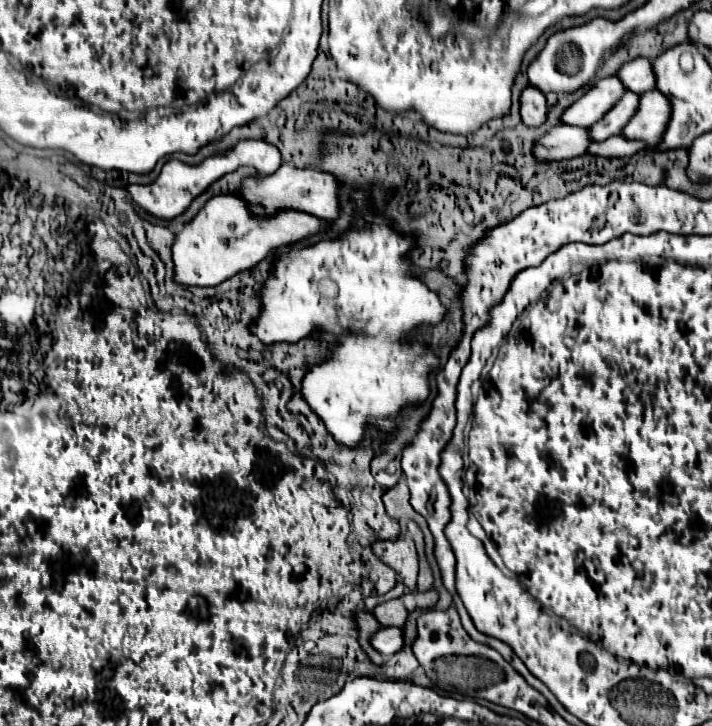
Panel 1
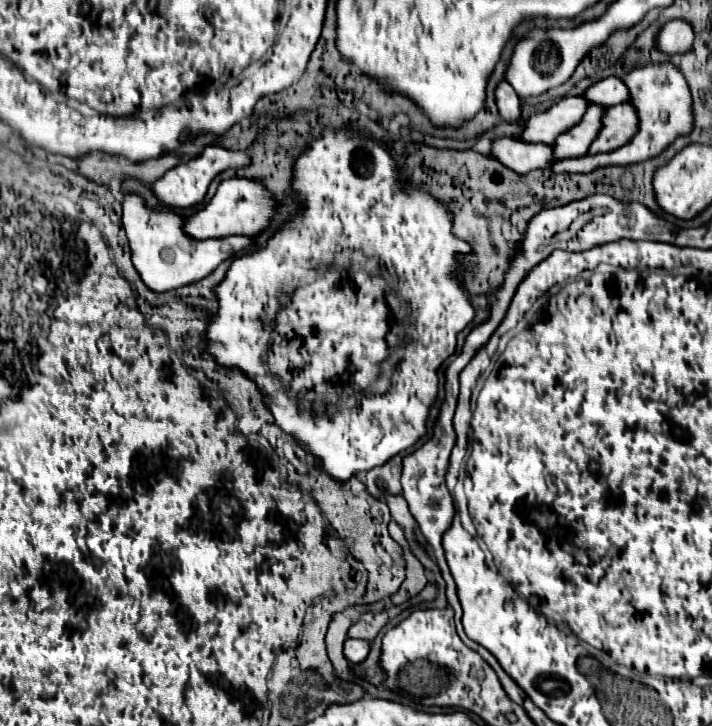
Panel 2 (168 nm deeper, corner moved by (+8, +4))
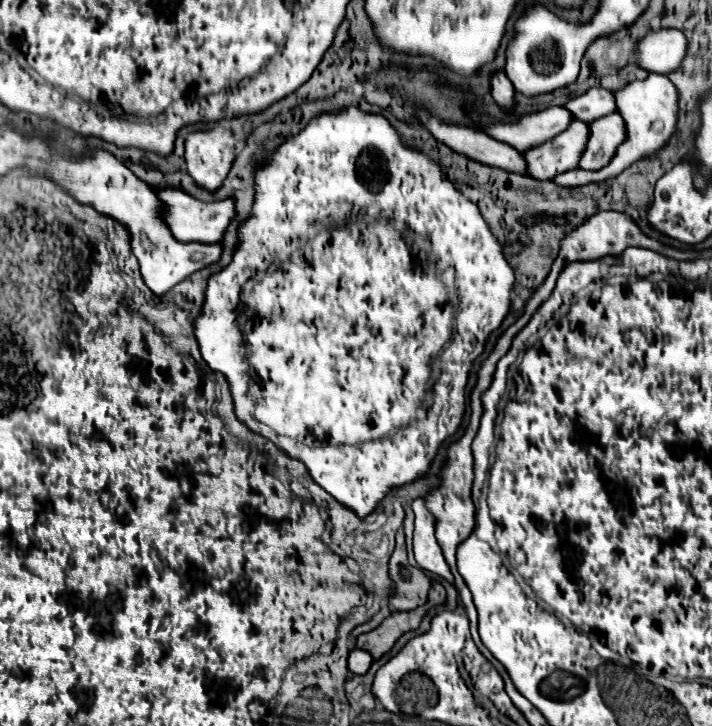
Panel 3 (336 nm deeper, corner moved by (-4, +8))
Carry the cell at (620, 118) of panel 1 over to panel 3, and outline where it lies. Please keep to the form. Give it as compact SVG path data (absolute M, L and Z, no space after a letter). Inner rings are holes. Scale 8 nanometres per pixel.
M574 121L566 131L556 135L556 139L536 145L526 151L528 171L534 179L554 179L558 173L576 169L584 147L588 145L590 123Z

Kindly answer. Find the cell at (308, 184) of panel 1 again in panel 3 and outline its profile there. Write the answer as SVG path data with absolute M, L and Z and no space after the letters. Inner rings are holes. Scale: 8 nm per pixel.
M160 189L160 197L166 205L168 225L172 227L172 233L176 233L176 239L180 241L200 241L200 243L218 243L224 239L224 233L232 219L236 217L236 199L228 197L224 201L212 201L202 203L190 195L186 195L180 189Z

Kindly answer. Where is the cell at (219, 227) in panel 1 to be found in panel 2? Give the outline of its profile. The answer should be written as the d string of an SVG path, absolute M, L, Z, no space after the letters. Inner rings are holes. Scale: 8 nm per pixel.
M128 193L124 197L122 209L124 209L122 221L124 221L128 241L130 241L132 263L138 275L142 277L142 281L146 283L146 287L156 293L164 293L164 291L172 291L188 283L196 283L204 279L206 275L210 275L222 261L230 259L240 249L252 245L252 237L244 237L244 235L204 239L204 241L190 239L180 229L182 227L180 215L172 211L150 209L146 201L136 193Z

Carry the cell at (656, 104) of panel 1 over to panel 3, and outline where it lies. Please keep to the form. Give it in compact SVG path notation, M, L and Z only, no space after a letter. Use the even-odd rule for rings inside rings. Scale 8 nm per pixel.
M612 113L606 115L604 119L596 119L596 123L592 123L590 127L592 131L590 131L588 147L580 159L580 167L596 171L604 167L612 159L616 149L624 143L626 123L620 113Z

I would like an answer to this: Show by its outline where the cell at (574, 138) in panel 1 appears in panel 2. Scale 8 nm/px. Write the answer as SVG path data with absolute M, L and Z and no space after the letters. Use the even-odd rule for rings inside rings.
M500 137L492 141L490 155L504 163L504 167L516 171L518 175L526 175L534 169L550 167L552 163L552 145L542 143L524 143L514 137Z

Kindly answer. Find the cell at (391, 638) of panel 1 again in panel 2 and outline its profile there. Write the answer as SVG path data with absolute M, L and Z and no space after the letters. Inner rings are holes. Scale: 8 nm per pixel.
M346 639L344 643L344 657L350 661L350 663L362 663L366 659L370 651L370 643L368 641L362 641L362 639Z

